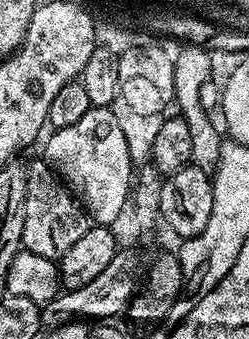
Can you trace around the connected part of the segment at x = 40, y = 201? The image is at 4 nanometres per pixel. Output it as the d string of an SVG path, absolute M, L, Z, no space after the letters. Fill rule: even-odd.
M38 158L27 171L27 198L23 210L24 251L43 254L43 258L57 262L67 254L71 246L79 242L79 238L91 227L90 217L80 199L63 183L60 176L49 167L44 159Z

